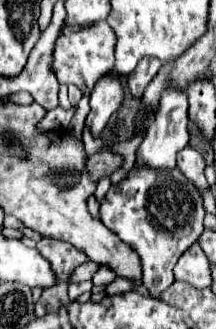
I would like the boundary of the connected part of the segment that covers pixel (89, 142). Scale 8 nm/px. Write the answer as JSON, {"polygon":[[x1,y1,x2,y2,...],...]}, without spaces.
{"polygon":[[83,126,83,144,85,144,85,150,87,154,95,154,99,152,101,148,105,148,105,140,103,138,95,138,87,126]]}

